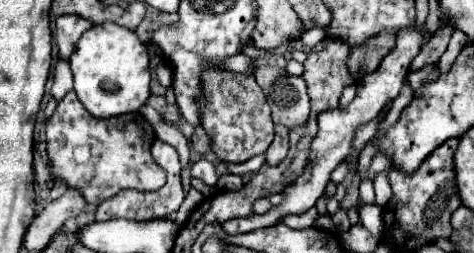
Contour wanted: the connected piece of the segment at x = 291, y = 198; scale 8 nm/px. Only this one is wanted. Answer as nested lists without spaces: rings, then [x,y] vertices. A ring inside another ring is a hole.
[[[410,26],[410,28],[400,28],[398,30],[398,38],[396,38],[396,46],[386,54],[386,58],[382,60],[382,64],[378,66],[376,72],[364,76],[360,82],[358,82],[358,90],[356,90],[356,98],[348,104],[346,110],[330,110],[330,112],[322,112],[322,116],[318,116],[318,134],[316,138],[312,140],[312,154],[310,154],[310,164],[304,168],[302,176],[292,182],[284,194],[286,194],[286,200],[280,204],[280,206],[272,206],[266,214],[258,216],[250,216],[250,218],[234,218],[234,220],[228,220],[222,224],[222,228],[226,230],[226,234],[230,236],[236,236],[236,234],[248,234],[248,232],[254,232],[258,228],[266,228],[266,226],[274,226],[280,222],[282,216],[286,214],[302,214],[306,212],[308,208],[314,206],[314,202],[324,194],[326,190],[326,184],[330,180],[330,174],[332,170],[350,154],[352,150],[352,142],[354,142],[354,136],[356,136],[356,130],[368,122],[372,122],[382,106],[396,98],[400,94],[400,90],[404,88],[406,84],[406,74],[408,74],[408,66],[410,62],[414,60],[414,56],[420,52],[420,48],[430,42],[432,34],[426,32],[424,26]]]

